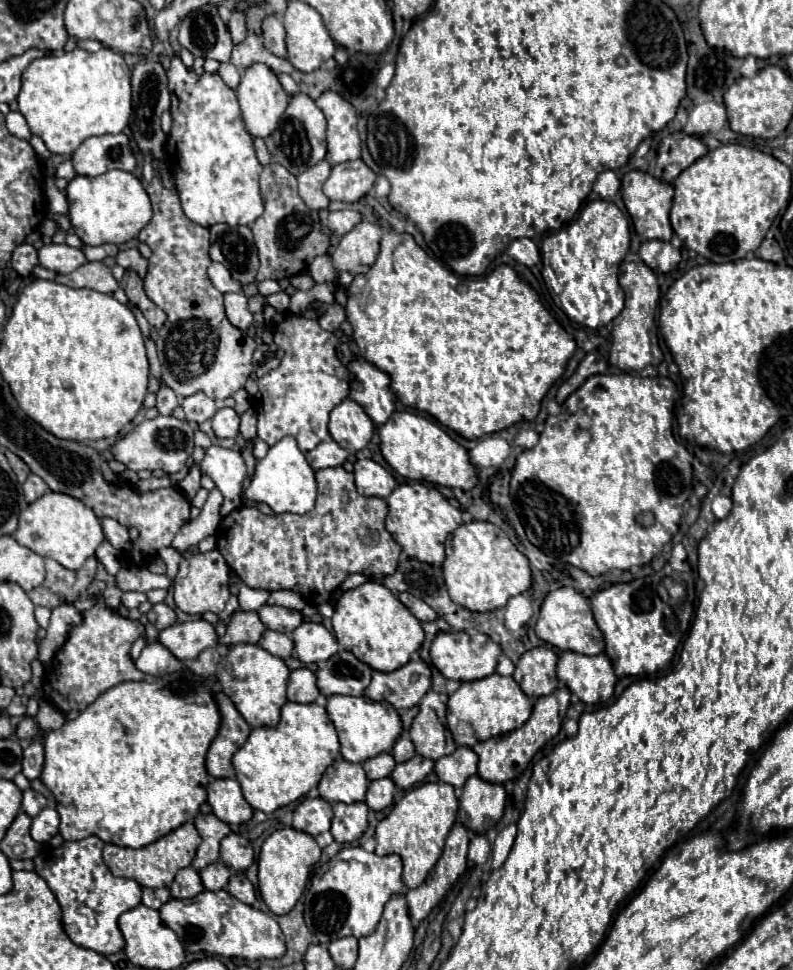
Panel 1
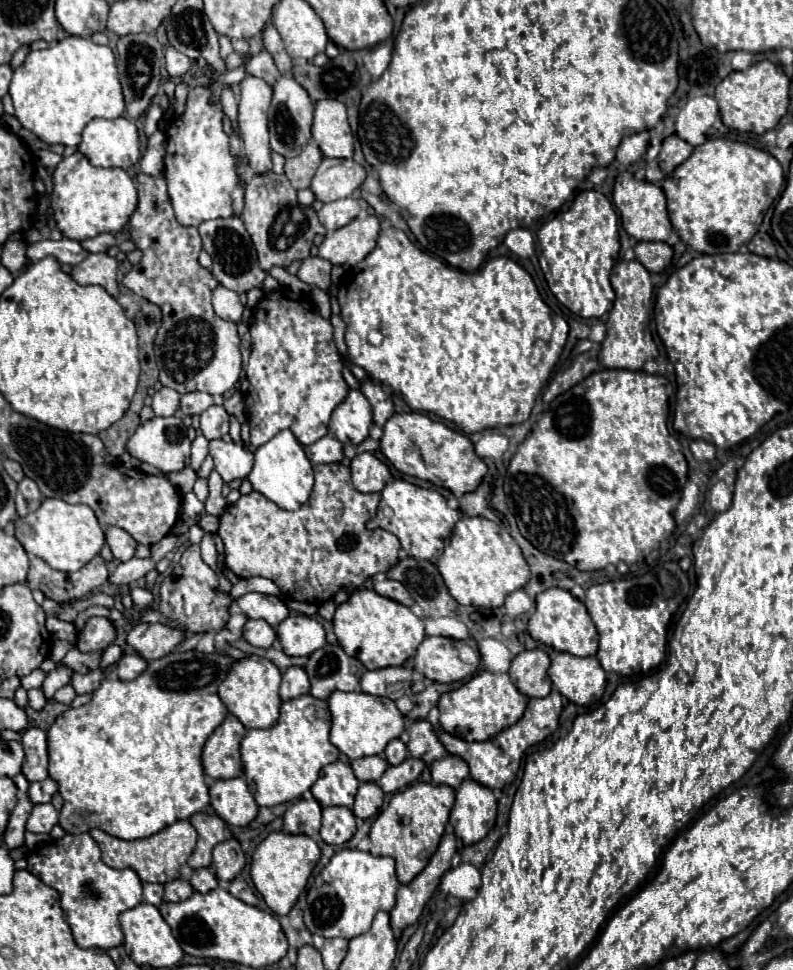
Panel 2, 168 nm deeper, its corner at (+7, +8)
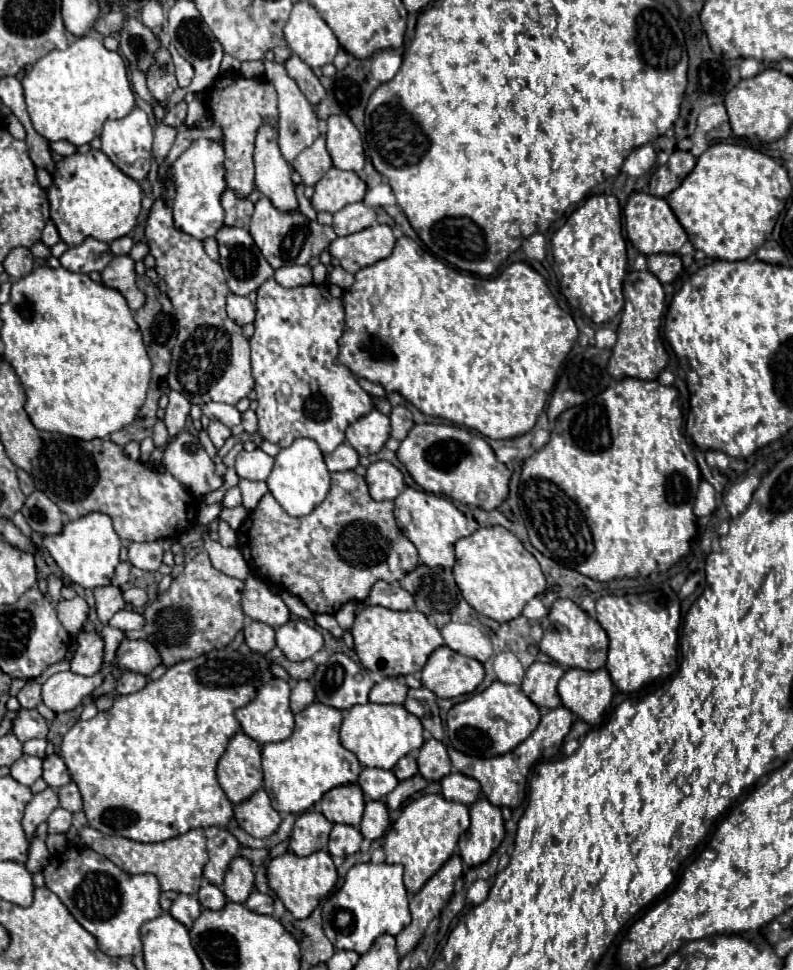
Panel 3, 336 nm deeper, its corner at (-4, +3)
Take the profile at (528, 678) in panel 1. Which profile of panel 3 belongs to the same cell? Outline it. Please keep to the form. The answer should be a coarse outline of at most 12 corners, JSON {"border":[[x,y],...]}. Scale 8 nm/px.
{"border":[[535,662],[521,688],[535,706],[561,704],[557,682],[565,670]]}

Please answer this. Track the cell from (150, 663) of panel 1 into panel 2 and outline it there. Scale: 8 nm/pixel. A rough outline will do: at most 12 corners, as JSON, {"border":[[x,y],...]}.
{"border":[[128,651],[118,661],[118,677],[136,679],[148,661],[136,651]]}

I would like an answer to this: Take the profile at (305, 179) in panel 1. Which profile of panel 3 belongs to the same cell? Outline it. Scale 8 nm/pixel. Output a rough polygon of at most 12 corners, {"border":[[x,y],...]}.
{"border":[[325,134],[293,160],[305,186],[315,186],[333,162]]}

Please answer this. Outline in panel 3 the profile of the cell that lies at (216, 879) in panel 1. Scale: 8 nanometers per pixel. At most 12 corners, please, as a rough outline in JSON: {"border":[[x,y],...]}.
{"border":[[209,882],[201,884],[197,900],[205,910],[221,910],[225,894]]}

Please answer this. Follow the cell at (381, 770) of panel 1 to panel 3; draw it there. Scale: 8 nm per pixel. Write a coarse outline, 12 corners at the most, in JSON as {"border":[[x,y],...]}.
{"border":[[363,768],[357,784],[383,800],[399,784],[391,770]]}

